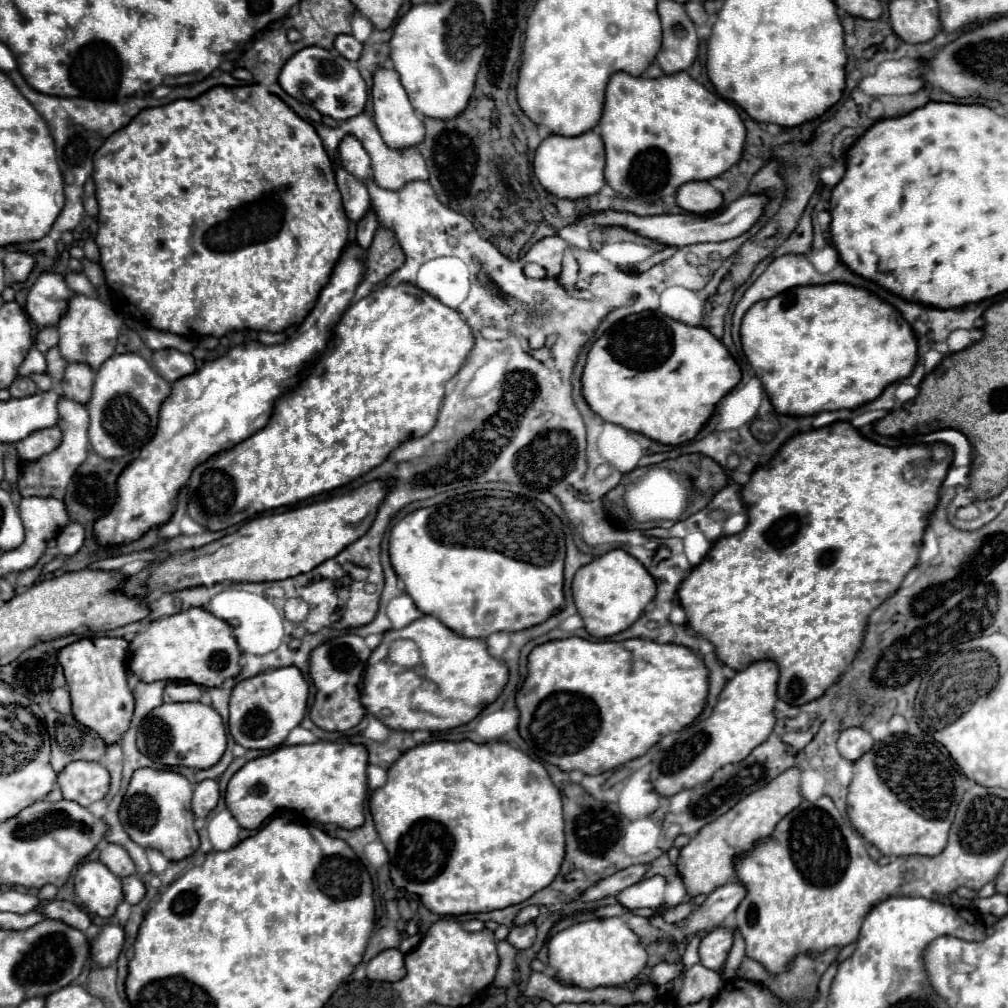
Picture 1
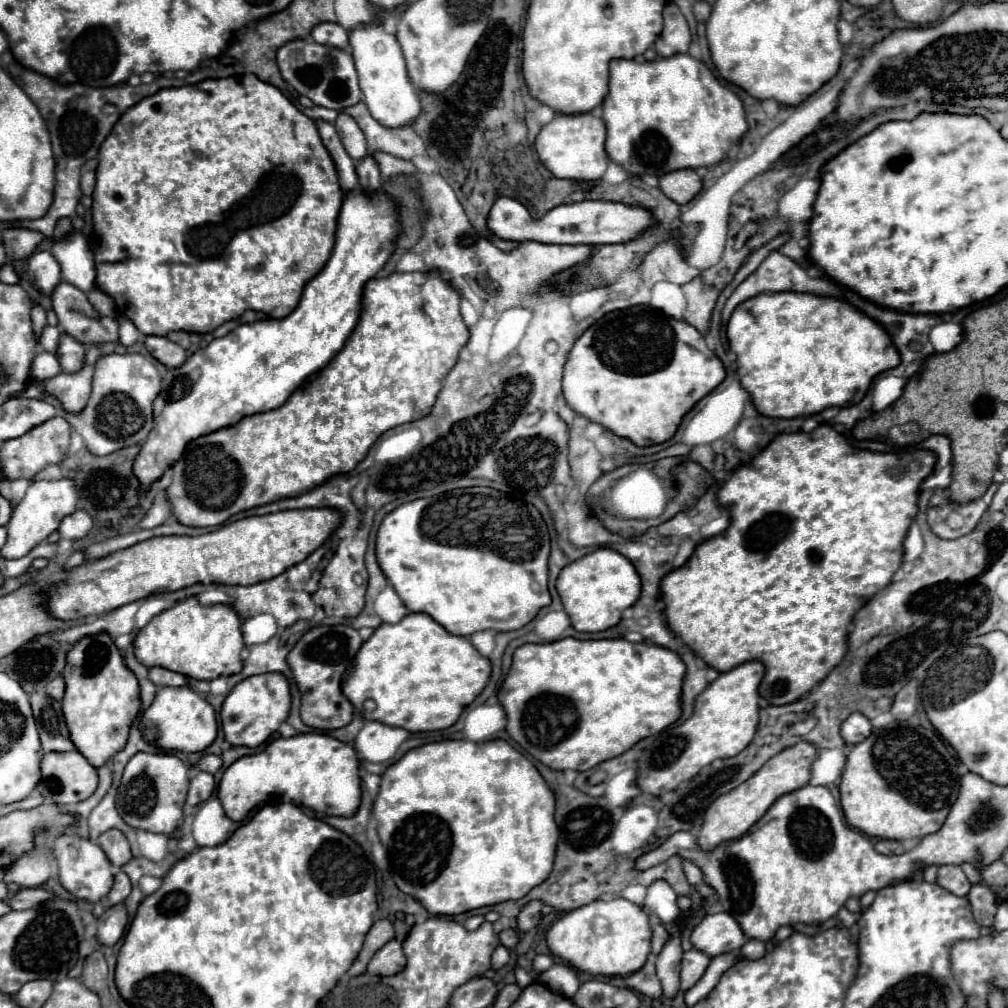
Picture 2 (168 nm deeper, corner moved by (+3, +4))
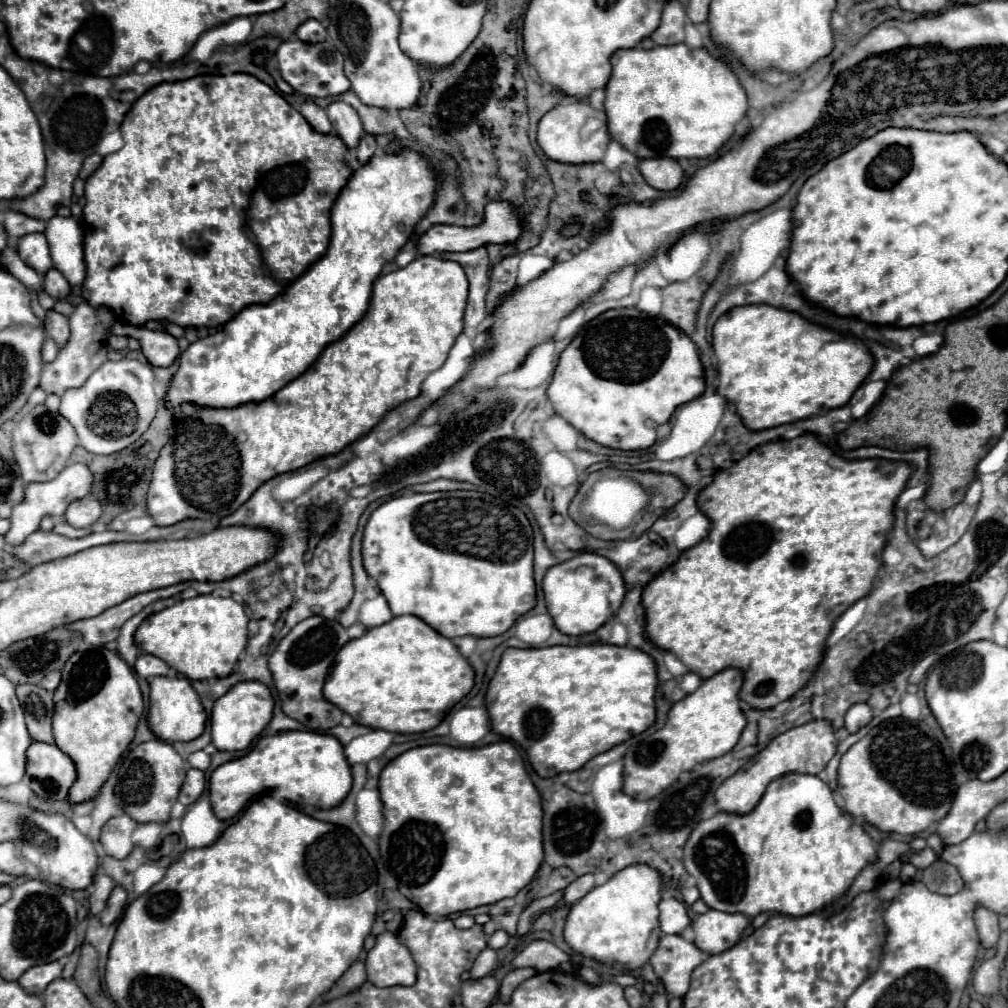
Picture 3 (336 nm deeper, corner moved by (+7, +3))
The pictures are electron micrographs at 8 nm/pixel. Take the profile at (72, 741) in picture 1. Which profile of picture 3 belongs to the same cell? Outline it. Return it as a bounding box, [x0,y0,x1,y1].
[16,683,54,745]

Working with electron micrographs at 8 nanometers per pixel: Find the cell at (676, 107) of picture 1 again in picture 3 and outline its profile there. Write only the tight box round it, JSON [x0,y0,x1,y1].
[604,45,746,161]

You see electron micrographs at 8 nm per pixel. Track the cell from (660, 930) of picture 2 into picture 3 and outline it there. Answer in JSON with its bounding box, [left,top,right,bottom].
[650,935,706,997]

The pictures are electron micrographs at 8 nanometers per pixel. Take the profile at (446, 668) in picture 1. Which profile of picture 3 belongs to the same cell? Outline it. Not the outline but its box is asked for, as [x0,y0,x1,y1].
[324,615,474,733]

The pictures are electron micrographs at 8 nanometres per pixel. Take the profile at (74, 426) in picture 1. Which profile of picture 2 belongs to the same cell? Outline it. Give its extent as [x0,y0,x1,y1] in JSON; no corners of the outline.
[42,344,102,412]

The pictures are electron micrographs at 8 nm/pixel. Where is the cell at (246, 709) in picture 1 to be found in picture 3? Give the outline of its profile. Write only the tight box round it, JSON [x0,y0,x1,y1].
[210,681,274,751]

